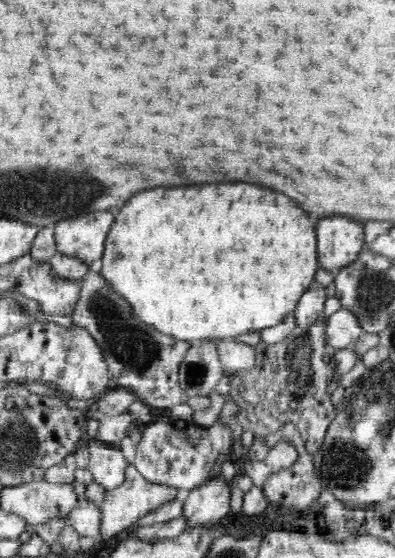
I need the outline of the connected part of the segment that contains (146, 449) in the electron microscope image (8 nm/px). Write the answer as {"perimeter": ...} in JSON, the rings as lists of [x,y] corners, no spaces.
{"perimeter":[[[156,419],[147,426],[140,427],[142,439],[136,445],[134,467],[150,483],[176,487],[189,492],[201,486],[212,477],[212,469],[220,455],[230,453],[234,445],[233,429],[229,423],[216,420],[211,427],[205,428],[190,421],[162,421]]]}

